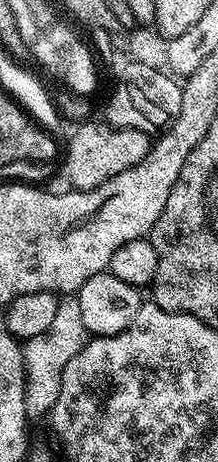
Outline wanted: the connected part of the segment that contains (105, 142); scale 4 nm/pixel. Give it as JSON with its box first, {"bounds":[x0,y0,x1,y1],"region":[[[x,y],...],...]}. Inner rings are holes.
{"bounds":[63,123,152,191],"region":[[[83,123],[67,141],[67,158],[63,165],[67,168],[67,181],[72,190],[86,191],[97,188],[101,183],[113,179],[113,175],[121,175],[121,171],[129,171],[151,149],[152,138],[136,129],[114,129],[112,125],[100,123],[89,125]]]}

